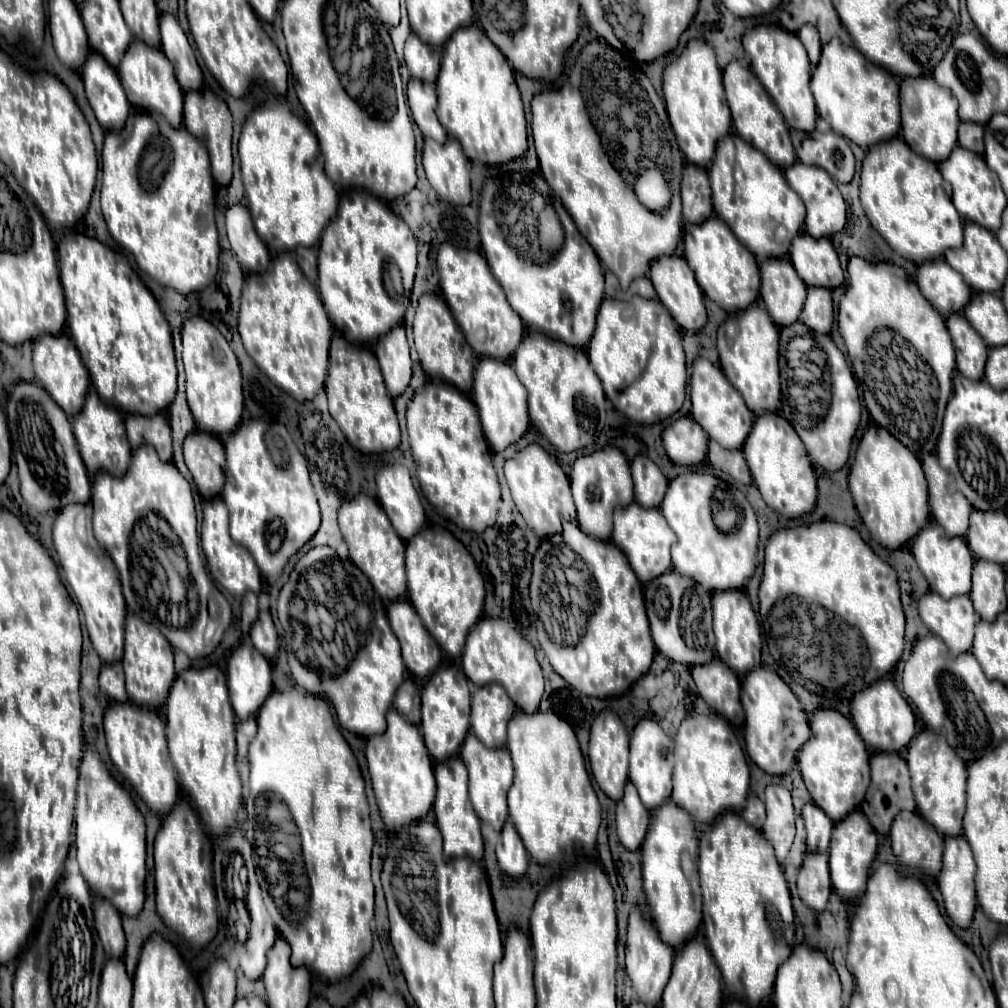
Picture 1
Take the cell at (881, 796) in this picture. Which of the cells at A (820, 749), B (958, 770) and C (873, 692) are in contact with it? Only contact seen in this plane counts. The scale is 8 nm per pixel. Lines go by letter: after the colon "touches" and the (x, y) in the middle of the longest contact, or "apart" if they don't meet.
A: touches (869, 779)
B: touches (910, 781)
C: touches (887, 752)

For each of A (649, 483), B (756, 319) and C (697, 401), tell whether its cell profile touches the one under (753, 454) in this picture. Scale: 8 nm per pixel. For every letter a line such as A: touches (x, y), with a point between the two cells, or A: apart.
A: apart
B: touches (766, 412)
C: touches (749, 432)

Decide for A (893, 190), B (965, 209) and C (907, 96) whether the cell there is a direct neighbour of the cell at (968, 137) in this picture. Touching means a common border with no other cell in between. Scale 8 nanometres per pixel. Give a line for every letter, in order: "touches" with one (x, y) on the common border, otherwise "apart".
A: apart
B: touches (970, 150)
C: touches (957, 133)

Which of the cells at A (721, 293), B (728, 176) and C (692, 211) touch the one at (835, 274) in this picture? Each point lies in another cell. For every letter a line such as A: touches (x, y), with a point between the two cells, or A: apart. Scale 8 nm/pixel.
A: apart
B: touches (792, 241)
C: apart

